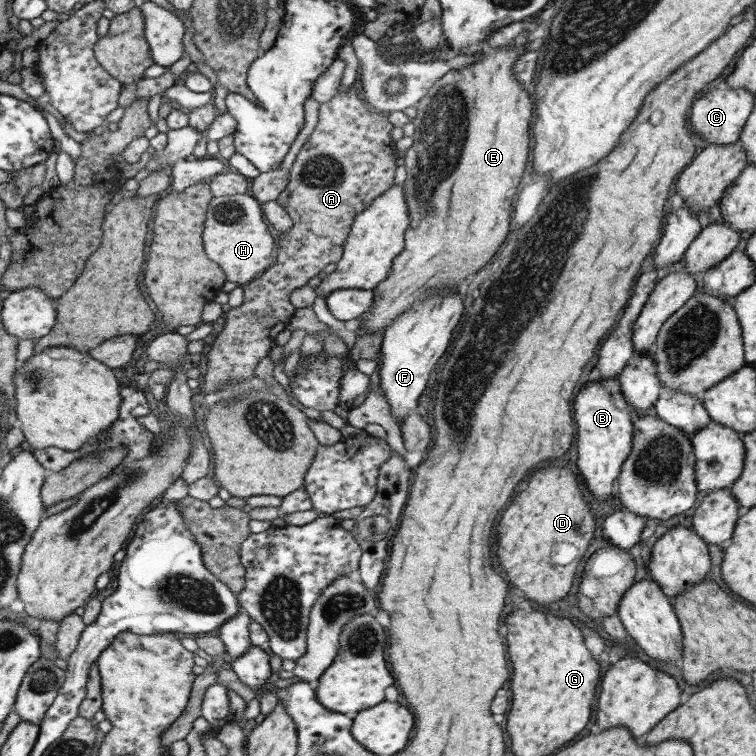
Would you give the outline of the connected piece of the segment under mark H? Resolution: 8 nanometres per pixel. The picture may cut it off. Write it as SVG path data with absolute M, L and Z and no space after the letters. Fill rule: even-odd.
M249 192L213 197L207 205L202 246L209 260L223 272L227 282L241 287L261 275L273 262L275 235L264 220L260 202Z

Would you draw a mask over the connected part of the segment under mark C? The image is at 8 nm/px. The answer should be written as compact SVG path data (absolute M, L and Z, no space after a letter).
M723 82L717 88L697 97L688 114L688 126L693 134L701 136L707 144L733 144L753 108L754 95L744 88L728 88Z

